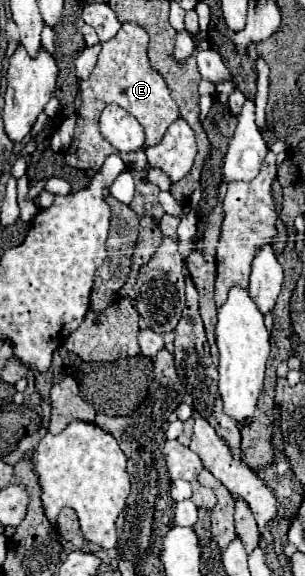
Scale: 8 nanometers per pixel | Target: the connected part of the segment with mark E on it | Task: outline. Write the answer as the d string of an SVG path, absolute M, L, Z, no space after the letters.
M124 23L122 29L118 31L118 35L104 43L102 51L98 53L94 71L90 73L88 79L80 81L80 101L82 103L80 103L80 111L78 111L76 131L74 131L72 145L68 147L68 151L64 155L64 159L70 167L80 169L80 171L86 171L92 167L92 169L100 171L104 165L104 159L108 155L116 153L116 149L110 143L106 143L106 139L102 139L102 135L98 131L98 117L108 103L118 103L122 109L132 113L138 119L138 123L144 127L144 133L146 133L144 147L134 153L118 153L122 157L122 161L126 163L126 167L136 169L136 171L142 171L148 167L144 149L158 145L162 141L166 129L180 117L178 107L166 87L166 81L148 63L146 47L148 47L148 33L142 27L138 27L136 23Z

